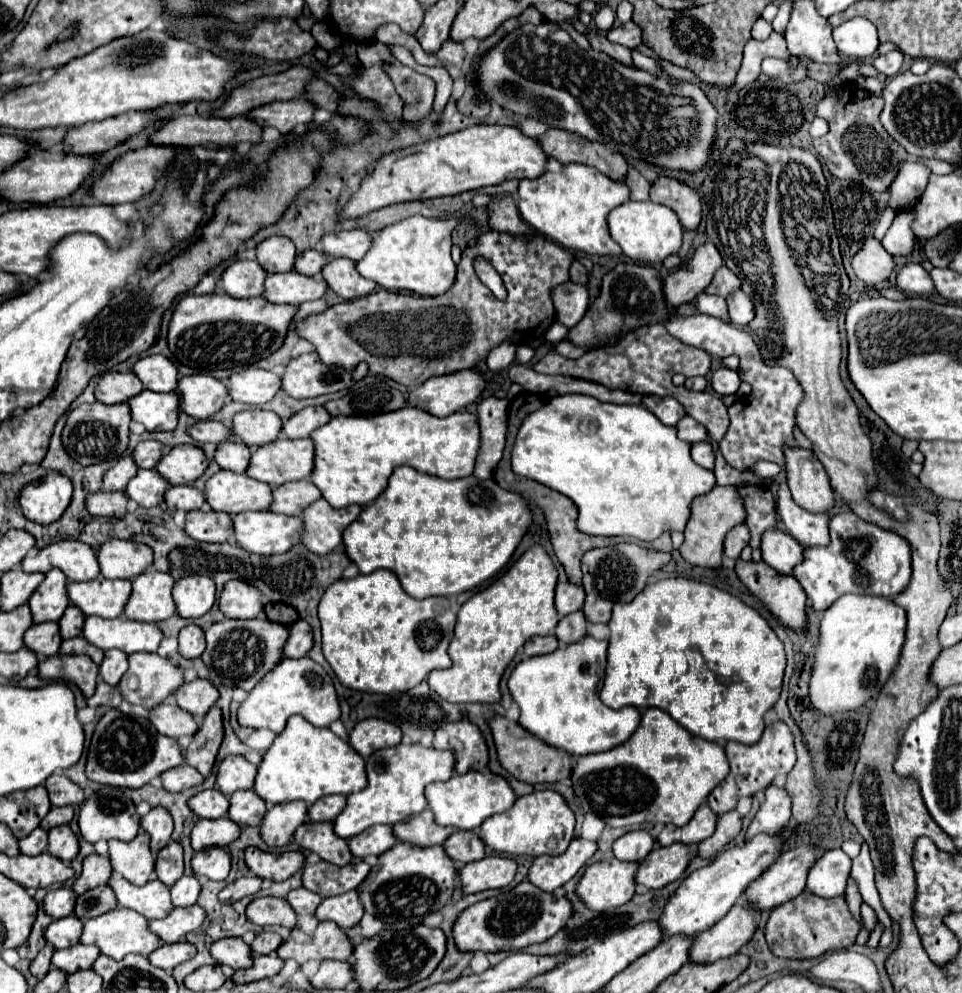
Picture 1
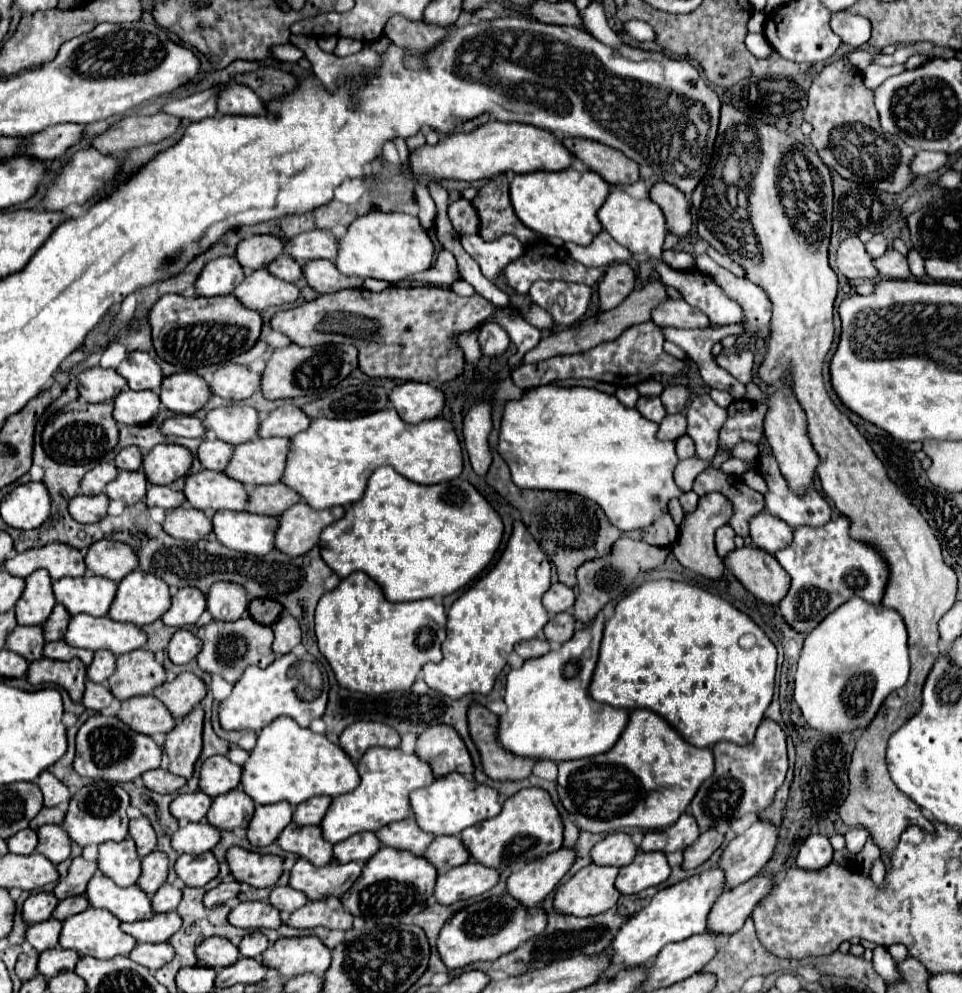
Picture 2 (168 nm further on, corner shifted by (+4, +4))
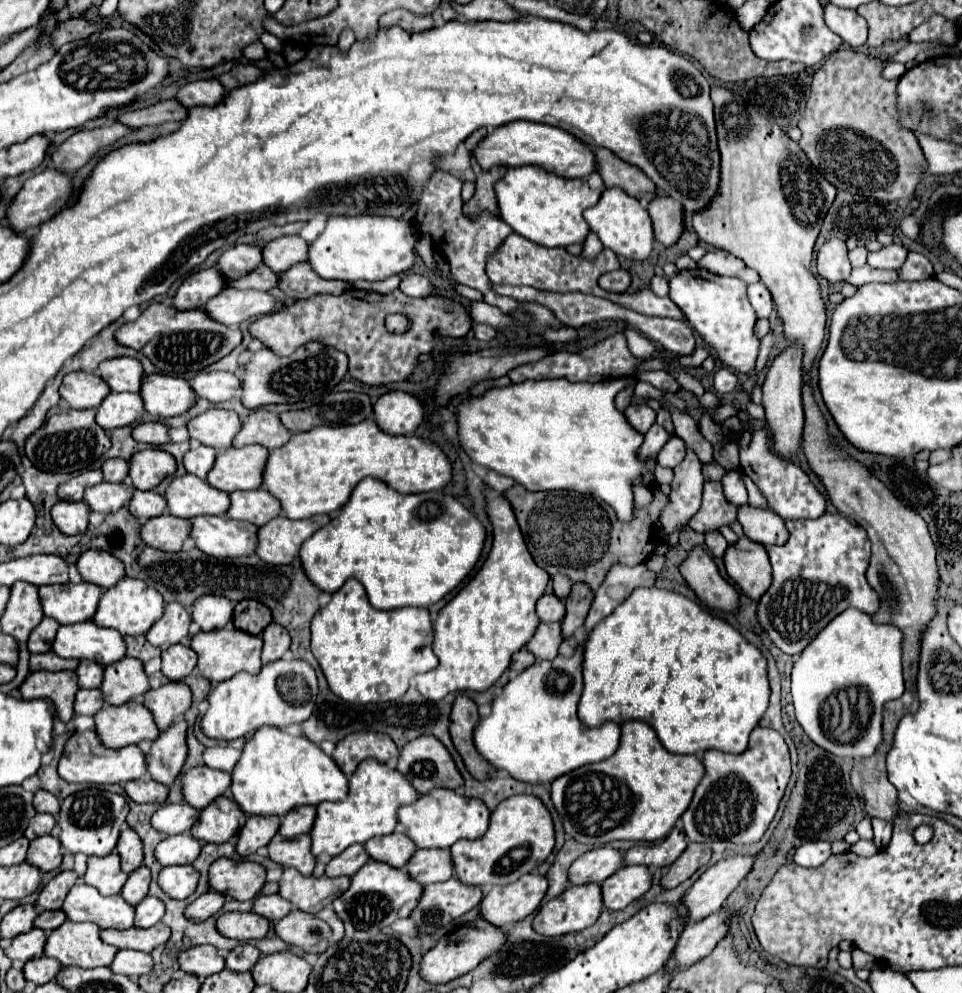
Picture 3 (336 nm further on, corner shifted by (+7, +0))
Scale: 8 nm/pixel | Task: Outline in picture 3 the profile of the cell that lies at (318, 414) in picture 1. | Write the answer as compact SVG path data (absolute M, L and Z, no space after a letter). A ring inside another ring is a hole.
M256 410L246 418L242 430L234 438L234 446L242 448L248 444L262 444L268 450L284 446L290 440L292 432L280 422L278 414L274 416L268 410Z

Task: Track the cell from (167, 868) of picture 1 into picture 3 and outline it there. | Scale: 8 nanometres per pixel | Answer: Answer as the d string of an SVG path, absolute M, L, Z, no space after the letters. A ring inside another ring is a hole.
M148 866L136 868L136 870L128 876L128 882L124 884L122 898L124 898L128 904L132 904L132 906L140 904L142 898L146 898L146 894L148 894L150 880L152 880L152 874L150 874Z

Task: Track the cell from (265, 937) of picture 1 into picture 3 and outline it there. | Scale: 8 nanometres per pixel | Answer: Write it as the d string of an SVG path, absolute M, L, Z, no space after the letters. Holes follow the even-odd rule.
M238 944L230 954L226 956L226 966L234 972L246 972L250 970L260 958L260 950L252 944Z

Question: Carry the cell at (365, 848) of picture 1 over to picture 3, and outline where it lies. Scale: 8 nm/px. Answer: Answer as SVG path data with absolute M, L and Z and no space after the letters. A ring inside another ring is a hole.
M352 844L348 846L348 850L330 860L330 864L326 866L326 876L354 876L368 860L370 856L366 854L366 848L362 844Z

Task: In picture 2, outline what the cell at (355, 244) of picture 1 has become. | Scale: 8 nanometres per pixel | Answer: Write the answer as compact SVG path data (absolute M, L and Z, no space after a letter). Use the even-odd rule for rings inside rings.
M311 230L311 232L303 232L303 234L297 234L295 238L291 238L283 246L283 250L299 264L303 264L305 260L313 260L313 258L333 260L337 256L335 240L337 240L337 236L331 230Z

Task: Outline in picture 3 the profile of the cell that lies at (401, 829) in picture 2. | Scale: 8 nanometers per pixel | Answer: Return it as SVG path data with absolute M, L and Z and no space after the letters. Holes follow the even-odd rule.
M392 832L388 836L370 838L366 842L366 852L372 860L386 862L394 868L404 868L416 852L416 844L410 838L404 838L404 834Z

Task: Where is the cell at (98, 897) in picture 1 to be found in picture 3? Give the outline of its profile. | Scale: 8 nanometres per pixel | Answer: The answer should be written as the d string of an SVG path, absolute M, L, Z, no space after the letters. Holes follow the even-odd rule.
M44 910L38 918L36 918L36 928L44 928L46 932L58 928L60 924L64 924L66 916L64 916L64 910Z

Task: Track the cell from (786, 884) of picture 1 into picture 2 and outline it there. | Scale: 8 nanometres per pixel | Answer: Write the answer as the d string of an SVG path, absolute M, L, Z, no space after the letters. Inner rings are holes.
M761 872L733 890L725 890L707 916L707 932L717 936L735 934L743 926L755 904L769 894L773 882L775 876Z

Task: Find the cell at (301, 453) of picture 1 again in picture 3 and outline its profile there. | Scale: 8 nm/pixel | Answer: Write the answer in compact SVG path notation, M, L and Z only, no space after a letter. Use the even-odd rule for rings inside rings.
M260 444L228 448L216 458L216 464L206 480L228 494L234 490L256 490L264 482L266 462L268 450Z

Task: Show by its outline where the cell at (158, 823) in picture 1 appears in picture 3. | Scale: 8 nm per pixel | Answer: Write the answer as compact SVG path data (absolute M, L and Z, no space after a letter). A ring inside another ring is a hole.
M132 828L122 830L116 850L118 850L118 854L122 856L122 870L124 870L126 874L130 874L130 872L136 870L138 866L142 866L144 846L142 846L140 836L136 834L136 830L132 830Z

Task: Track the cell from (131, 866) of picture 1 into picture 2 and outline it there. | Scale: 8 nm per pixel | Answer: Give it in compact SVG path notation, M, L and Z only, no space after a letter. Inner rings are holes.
M127 836L123 842L101 844L97 868L121 888L137 884L141 876L141 858L135 852L135 842Z

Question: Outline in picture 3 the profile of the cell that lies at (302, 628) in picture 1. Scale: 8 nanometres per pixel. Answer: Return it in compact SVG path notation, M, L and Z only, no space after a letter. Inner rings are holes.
M272 622L268 628L264 628L264 648L262 648L262 662L274 662L280 660L284 656L284 652L288 652L290 648L290 634L284 626L278 626L276 622Z

